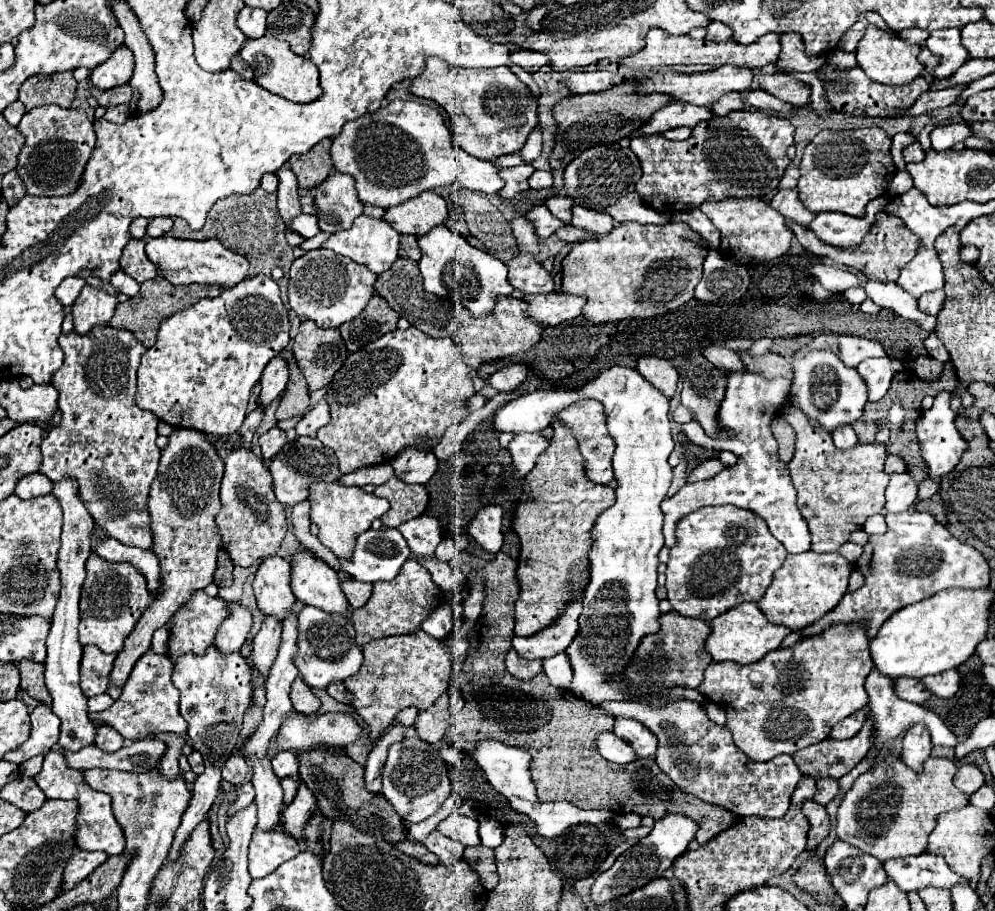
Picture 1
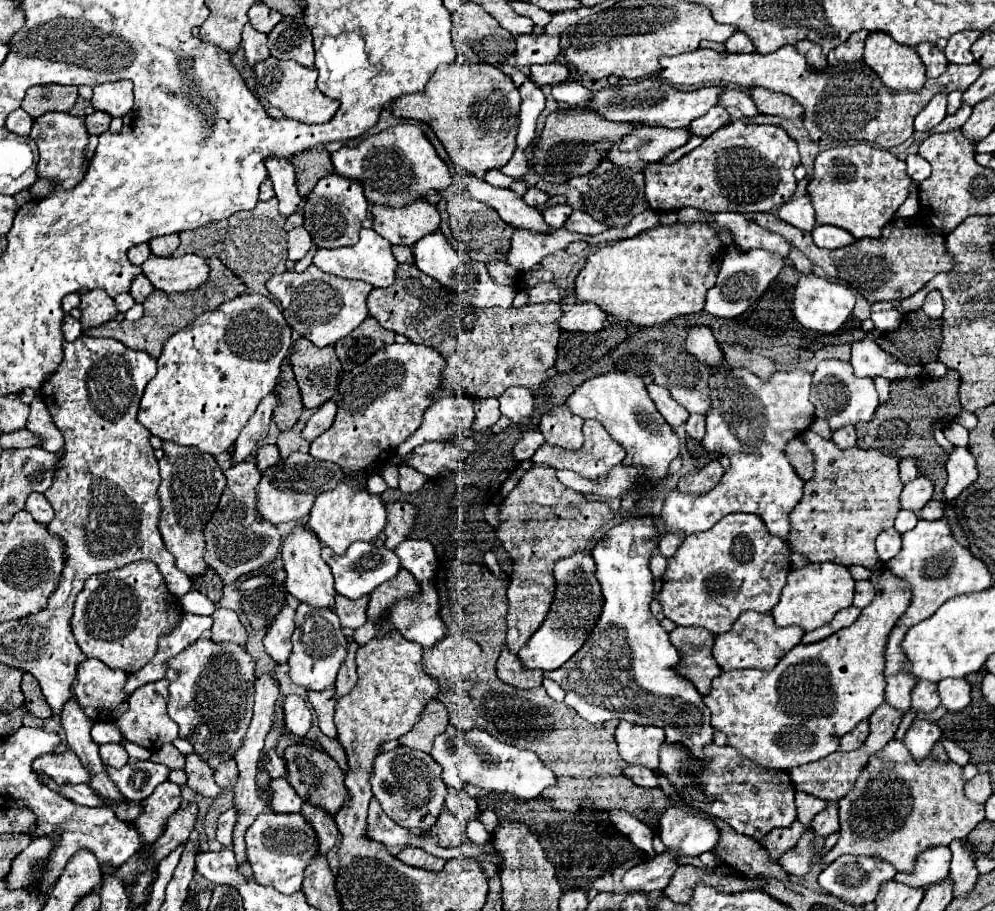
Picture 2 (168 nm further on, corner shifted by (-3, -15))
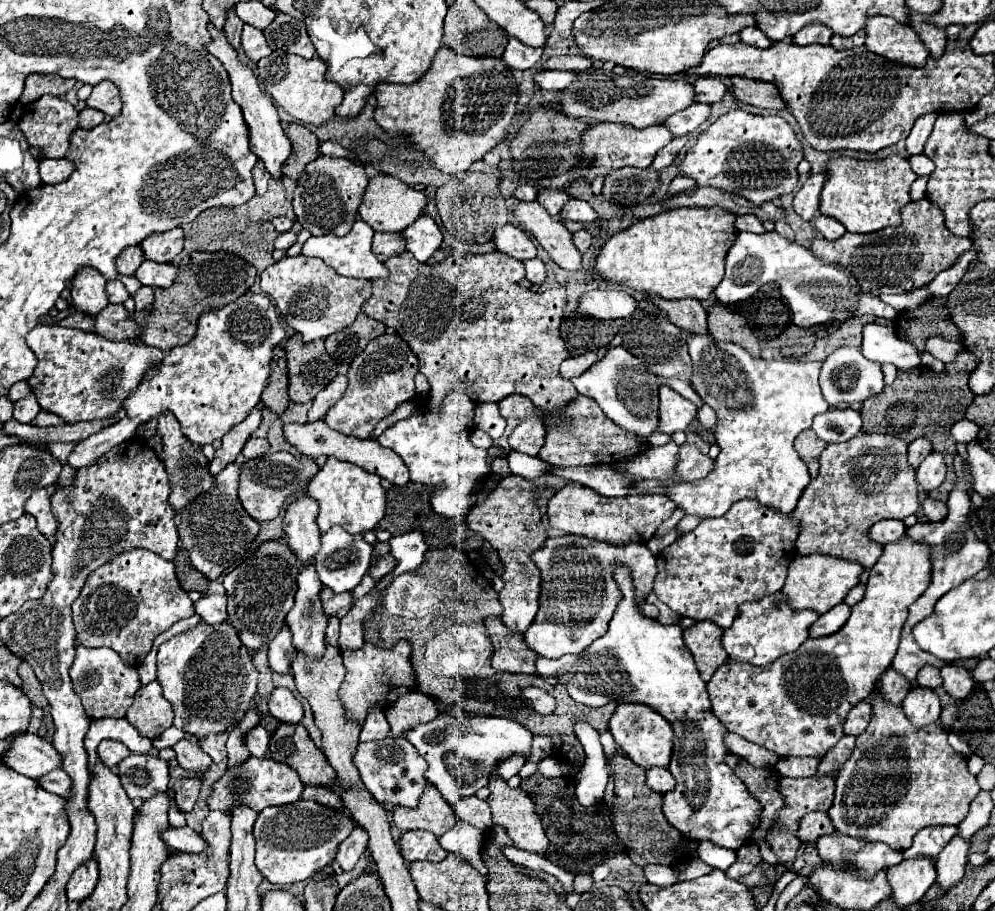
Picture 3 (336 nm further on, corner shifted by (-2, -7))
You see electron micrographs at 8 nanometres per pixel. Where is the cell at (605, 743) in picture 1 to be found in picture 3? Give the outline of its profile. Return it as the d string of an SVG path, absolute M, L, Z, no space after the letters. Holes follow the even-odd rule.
M649 768L647 772L647 784L655 790L655 792L667 792L675 788L675 780L671 776L671 772L667 768Z

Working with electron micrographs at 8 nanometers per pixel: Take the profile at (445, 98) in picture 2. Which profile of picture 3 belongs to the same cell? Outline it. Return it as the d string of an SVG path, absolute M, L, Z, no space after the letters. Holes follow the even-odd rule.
M443 46L427 74L413 84L389 84L383 82L375 88L377 124L389 134L409 134L413 142L427 154L433 164L447 174L457 174L467 170L475 160L481 160L491 148L495 148L505 138L505 128L511 124L515 116L515 106L519 98L519 84L511 72L511 68L501 58L475 58L475 56L459 56L451 52L451 48Z

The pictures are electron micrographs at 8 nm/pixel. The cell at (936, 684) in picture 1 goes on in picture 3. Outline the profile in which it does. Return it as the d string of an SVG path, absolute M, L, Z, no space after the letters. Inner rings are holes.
M947 664L947 666L941 668L941 678L943 678L943 688L945 688L945 692L947 692L953 700L957 700L957 702L965 700L965 698L971 694L973 686L975 686L971 674L969 674L965 668L953 666L953 664Z

